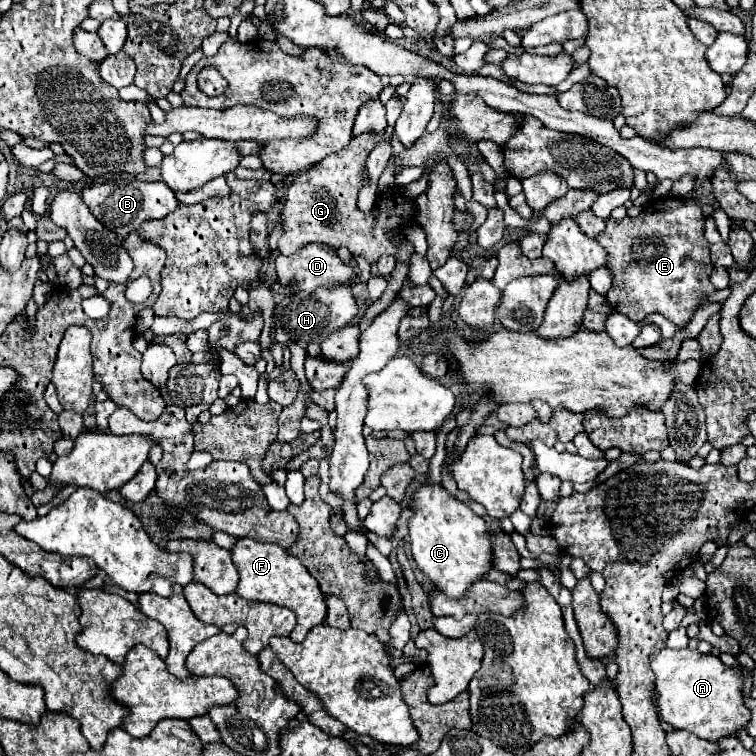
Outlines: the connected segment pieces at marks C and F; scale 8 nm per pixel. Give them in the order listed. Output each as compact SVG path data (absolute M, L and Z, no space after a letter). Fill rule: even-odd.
M418 486L418 490L414 492L410 506L414 508L414 516L410 520L410 546L412 546L412 556L416 566L432 580L432 584L444 592L448 598L458 600L462 596L466 596L466 592L470 590L470 586L478 580L482 580L484 574L488 574L494 566L492 566L492 540L490 540L490 530L486 528L486 522L474 514L464 502L456 500L452 494L448 494L442 486Z
M242 538L232 548L232 560L240 572L240 582L236 588L236 594L246 600L258 600L258 602L272 602L278 606L286 606L296 612L298 624L290 634L290 640L302 642L306 634L314 628L324 624L326 620L326 602L324 594L318 588L318 582L312 578L312 574L298 562L298 558L290 556L284 548L276 544L262 544L250 538Z

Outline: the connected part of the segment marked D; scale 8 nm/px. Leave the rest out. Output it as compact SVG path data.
M310 244L306 248L302 248L300 252L292 254L292 256L278 256L276 258L276 272L278 272L278 280L280 284L290 290L290 292L312 292L314 288L334 288L334 286L342 286L342 284L350 284L358 274L354 270L354 266L344 264L336 250L330 246L322 246L322 244Z

